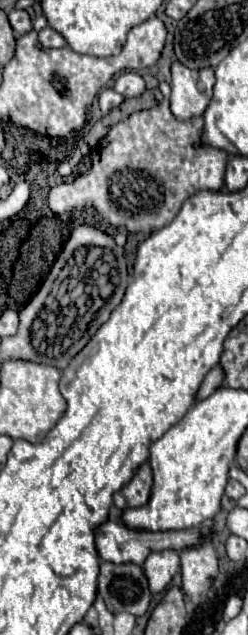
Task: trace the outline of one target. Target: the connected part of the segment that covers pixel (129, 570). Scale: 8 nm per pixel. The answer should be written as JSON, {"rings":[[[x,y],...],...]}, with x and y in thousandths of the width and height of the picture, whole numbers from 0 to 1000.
{"rings":[[[415,885],[399,904],[399,935],[448,964],[520,964],[536,970],[577,970],[609,948],[609,929],[577,891],[528,885]]]}

